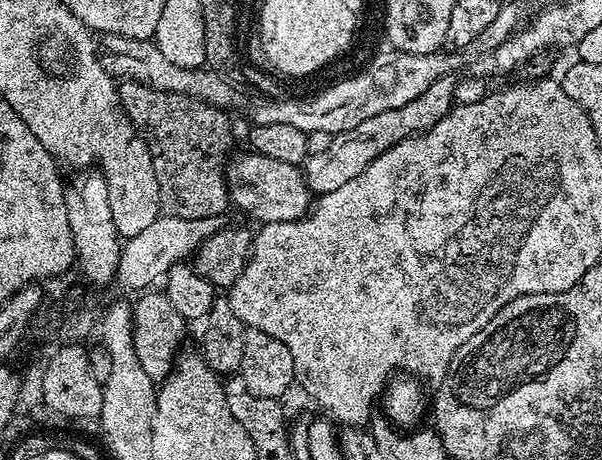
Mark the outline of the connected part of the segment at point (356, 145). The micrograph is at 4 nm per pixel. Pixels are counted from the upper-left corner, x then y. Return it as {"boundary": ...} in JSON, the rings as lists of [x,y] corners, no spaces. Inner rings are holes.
{"boundary":[[[456,74],[445,75],[431,83],[422,95],[411,99],[403,107],[391,108],[390,111],[383,111],[382,114],[373,115],[365,119],[359,126],[353,127],[351,131],[336,133],[327,151],[310,154],[303,165],[305,181],[308,183],[312,194],[321,196],[330,194],[336,188],[343,187],[360,172],[365,171],[375,158],[389,150],[395,143],[401,142],[409,136],[416,136],[419,133],[428,132],[439,120],[446,117],[452,109],[452,103],[456,98],[458,76]]]}

